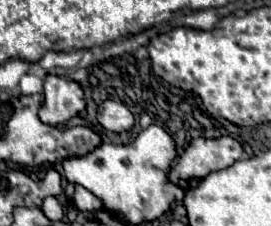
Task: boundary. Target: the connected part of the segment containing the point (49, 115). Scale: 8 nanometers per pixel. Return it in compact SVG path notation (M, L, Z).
M47 74L45 78L45 104L39 110L43 124L59 126L85 110L85 96L79 82Z

